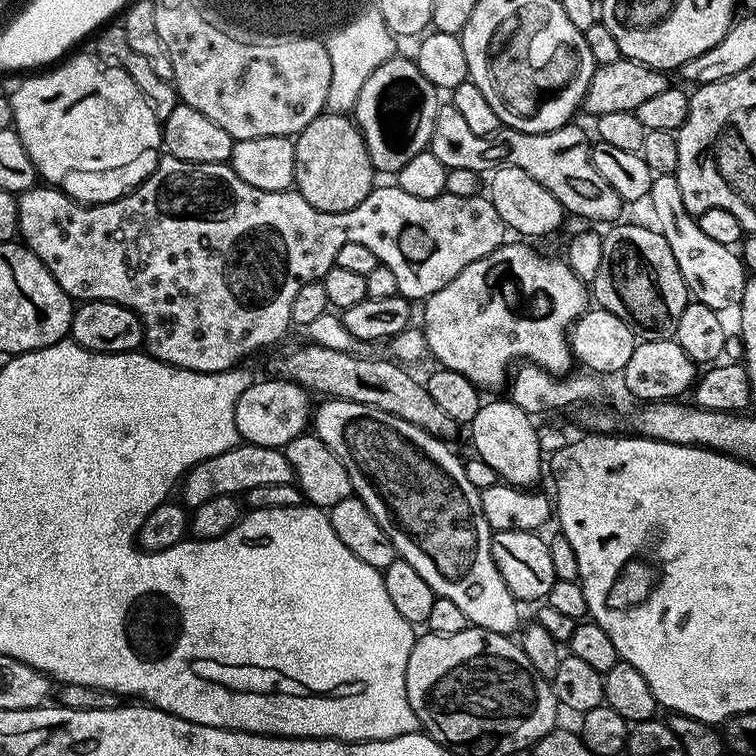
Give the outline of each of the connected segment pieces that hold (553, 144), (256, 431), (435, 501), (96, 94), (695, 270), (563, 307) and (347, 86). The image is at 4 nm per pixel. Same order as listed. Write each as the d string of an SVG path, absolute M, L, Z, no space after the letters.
M448 102L438 110L436 115L436 129L432 135L430 151L434 154L434 158L438 158L438 162L442 162L442 166L446 166L448 169L474 170L484 174L489 170L503 168L505 164L518 166L518 170L526 170L526 174L530 174L530 178L534 178L534 182L542 182L542 186L546 186L546 190L550 190L550 194L554 194L554 198L558 198L565 213L572 215L573 212L574 215L581 216L584 220L616 222L621 219L622 201L618 190L614 190L614 186L610 186L610 182L606 182L606 178L602 178L602 174L598 174L598 170L594 170L592 144L590 139L588 140L587 134L576 125L576 122L569 122L563 128L553 132L530 134L529 132L519 132L513 128L501 127L499 132L492 132L488 136L479 136L474 134L474 130L470 130L470 125L462 119L462 114L458 114L455 106Z
M271 378L254 382L238 398L236 407L236 425L240 431L241 441L258 446L270 446L271 448L283 448L294 438L305 435L310 417L314 412L314 404L308 401L309 389L297 384L294 380L283 378Z
M328 398L323 402L314 412L314 435L348 467L353 493L378 518L378 526L386 530L397 557L410 562L437 596L456 603L466 614L469 625L491 632L515 633L520 624L521 605L510 594L506 582L502 582L502 574L498 574L492 553L493 531L486 522L486 514L482 514L480 488L468 477L463 462L444 445L447 443L441 437L432 436L414 426L414 422L402 422L402 418L386 414L386 410L353 400Z
M89 54L89 56L71 56L72 55L69 55L63 62L49 67L39 74L29 75L32 77L30 77L29 80L22 81L21 84L17 86L16 92L14 88L14 91L11 93L14 131L20 135L22 146L26 146L26 150L36 166L37 173L39 173L43 179L45 176L45 178L48 179L45 181L47 181L51 187L60 189L60 191L68 195L70 199L78 200L82 204L89 206L105 204L106 202L116 200L120 196L126 196L128 193L133 192L134 189L156 169L156 163L160 161L162 155L162 124L161 121L156 118L155 107L144 97L142 90L138 90L134 78L130 78L130 74L126 70L122 70L115 63L105 62L95 54Z
M653 175L646 200L652 203L652 212L656 215L655 227L670 245L674 262L678 262L678 270L682 270L691 299L717 310L735 309L742 298L746 279L744 261L729 245L714 242L714 238L709 238L702 231L699 219L691 216L686 210L686 202L682 202L682 190L675 175Z
M505 242L486 254L486 258L470 262L470 266L466 266L466 270L458 274L458 278L446 282L442 290L430 294L422 304L422 329L431 359L436 359L439 367L457 371L484 390L498 387L504 379L505 383L509 379L510 369L517 362L536 364L557 377L571 373L574 368L570 343L572 325L590 304L590 292L585 281L580 280L568 263L563 259L555 260L552 256L535 252L528 245L531 243L520 243L524 244Z
M379 10L364 12L353 20L345 19L328 34L324 40L326 54L330 54L330 90L326 94L326 108L330 112L348 114L355 109L358 94L362 94L362 86L366 86L366 78L370 78L370 74L374 74L382 62L397 55L398 40L386 26Z

